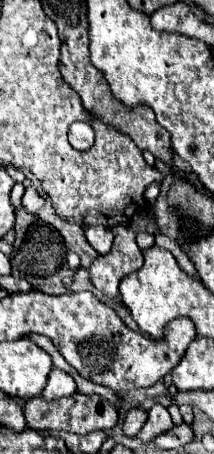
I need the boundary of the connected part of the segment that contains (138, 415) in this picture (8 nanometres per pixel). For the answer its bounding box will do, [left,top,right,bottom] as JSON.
[122,408,146,438]

